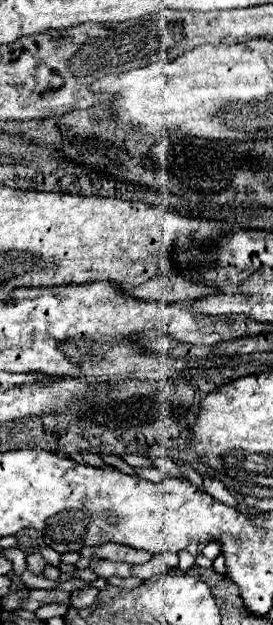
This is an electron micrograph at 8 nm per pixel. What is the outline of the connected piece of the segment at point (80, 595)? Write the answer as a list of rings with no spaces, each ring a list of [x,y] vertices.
[[[85,587],[85,589],[77,589],[77,591],[73,591],[69,599],[71,599],[71,605],[73,605],[75,609],[85,609],[85,607],[93,605],[97,593],[99,593],[99,591],[97,591],[95,587]]]

